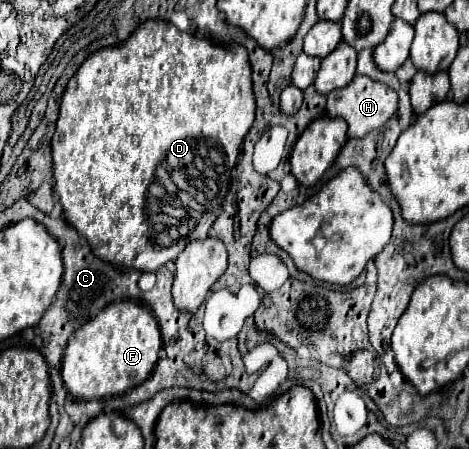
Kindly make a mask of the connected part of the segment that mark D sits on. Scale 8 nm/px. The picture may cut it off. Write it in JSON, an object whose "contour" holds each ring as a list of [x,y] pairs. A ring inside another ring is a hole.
{"contour":[[[161,19],[141,23],[121,45],[99,49],[97,53],[87,57],[65,87],[57,117],[57,129],[55,129],[57,135],[53,135],[53,151],[51,151],[53,179],[55,179],[53,191],[57,193],[59,203],[63,205],[65,219],[81,237],[85,237],[91,251],[99,259],[119,267],[157,271],[167,261],[175,261],[181,249],[191,239],[205,239],[209,235],[209,227],[221,213],[221,203],[229,189],[231,171],[237,163],[241,143],[249,133],[253,119],[255,119],[255,97],[251,91],[251,65],[243,45],[235,45],[231,49],[215,45],[209,39],[197,39],[193,33],[181,33],[175,29],[175,25]]]}

